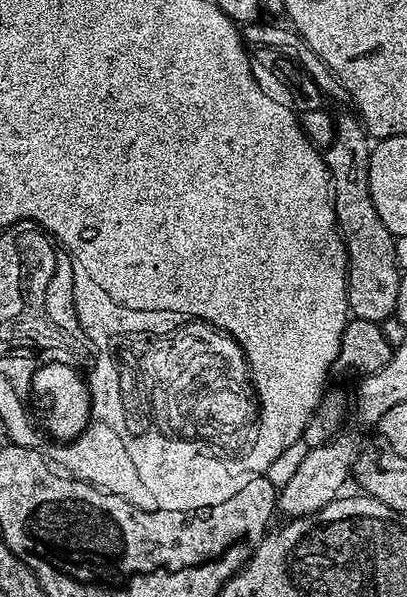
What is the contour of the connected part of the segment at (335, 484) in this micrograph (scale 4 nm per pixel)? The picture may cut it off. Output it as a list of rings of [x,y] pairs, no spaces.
[[[348,430],[330,438],[318,448],[309,448],[303,463],[295,470],[295,475],[287,481],[277,493],[276,511],[285,518],[309,516],[312,512],[321,512],[332,500],[338,499],[346,491],[345,483],[351,480],[355,463],[357,440]]]

